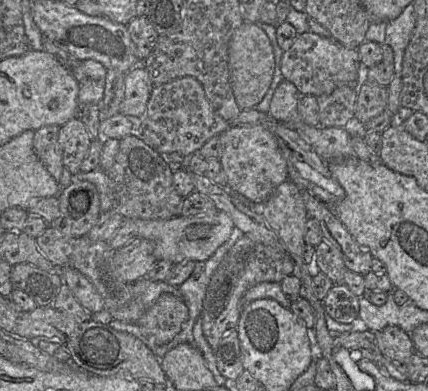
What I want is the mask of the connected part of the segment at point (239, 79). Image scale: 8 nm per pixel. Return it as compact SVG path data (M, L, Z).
M243 22L233 33L228 45L228 65L231 88L242 110L255 108L266 95L275 70L272 44L259 23Z

